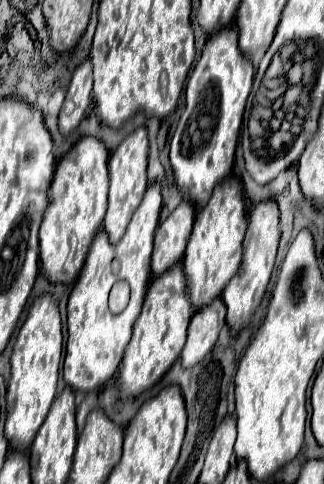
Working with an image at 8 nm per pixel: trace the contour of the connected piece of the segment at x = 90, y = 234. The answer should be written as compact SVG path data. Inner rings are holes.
M82 137L58 161L48 199L50 205L40 227L42 271L50 281L72 285L108 209L108 149L100 139Z

